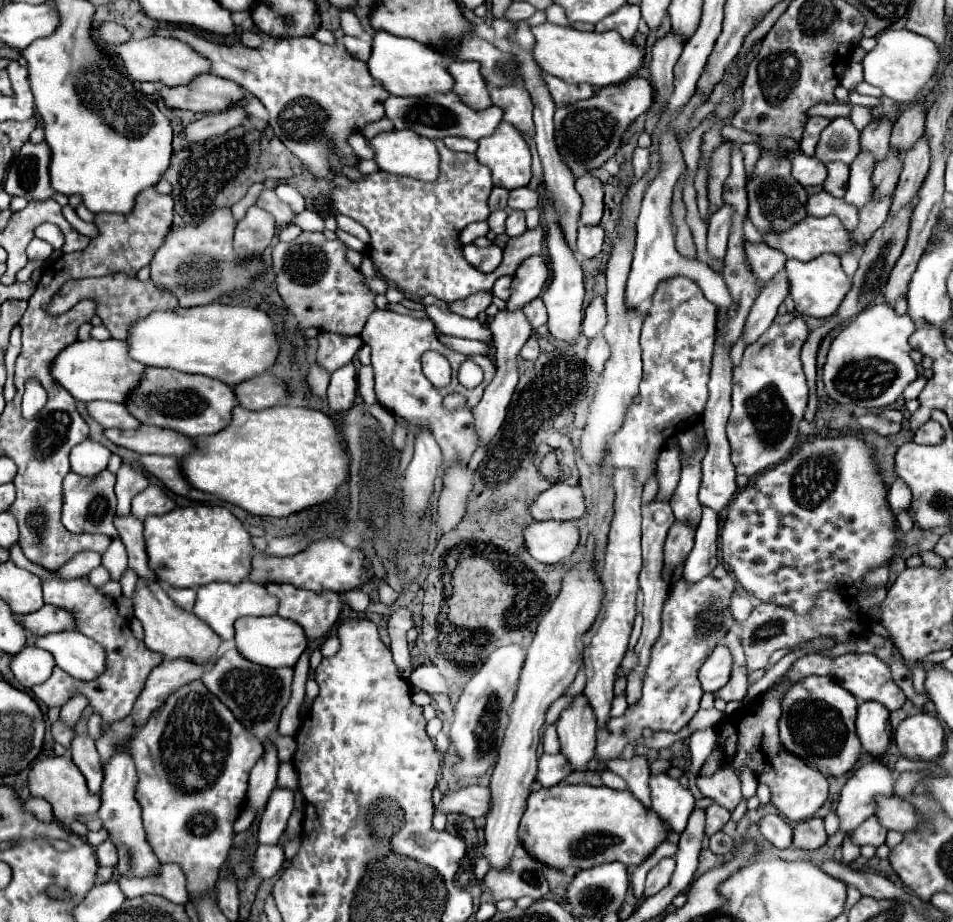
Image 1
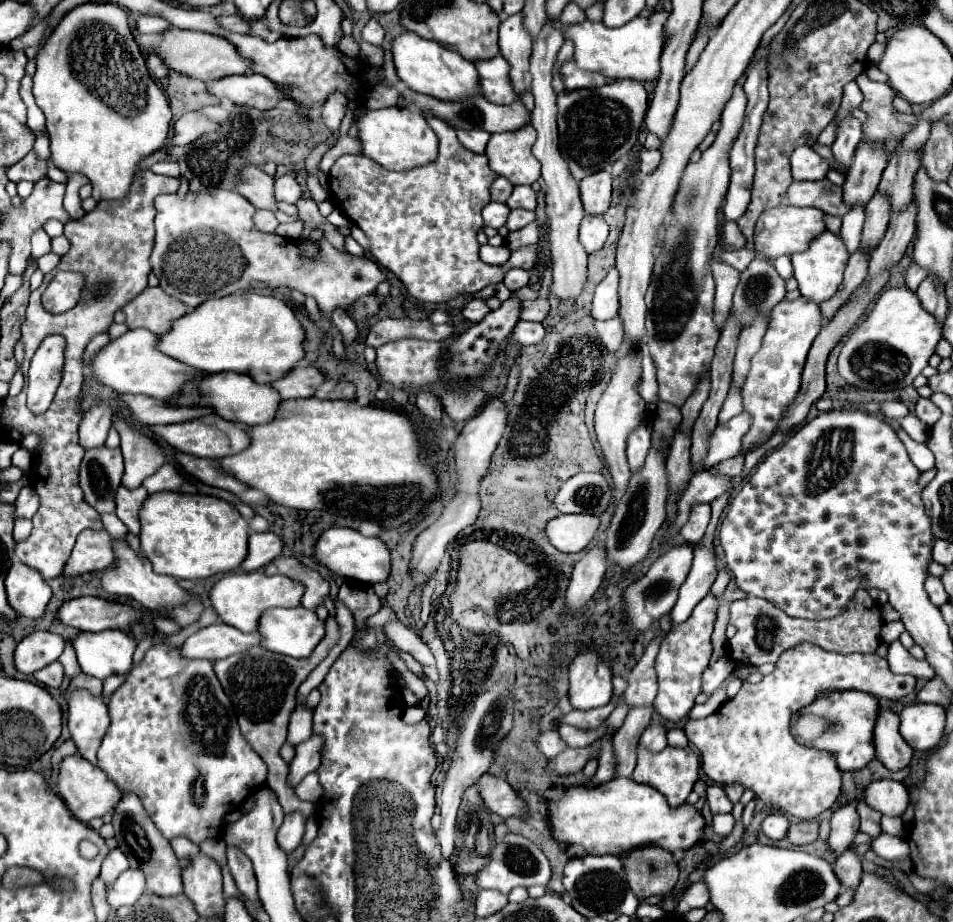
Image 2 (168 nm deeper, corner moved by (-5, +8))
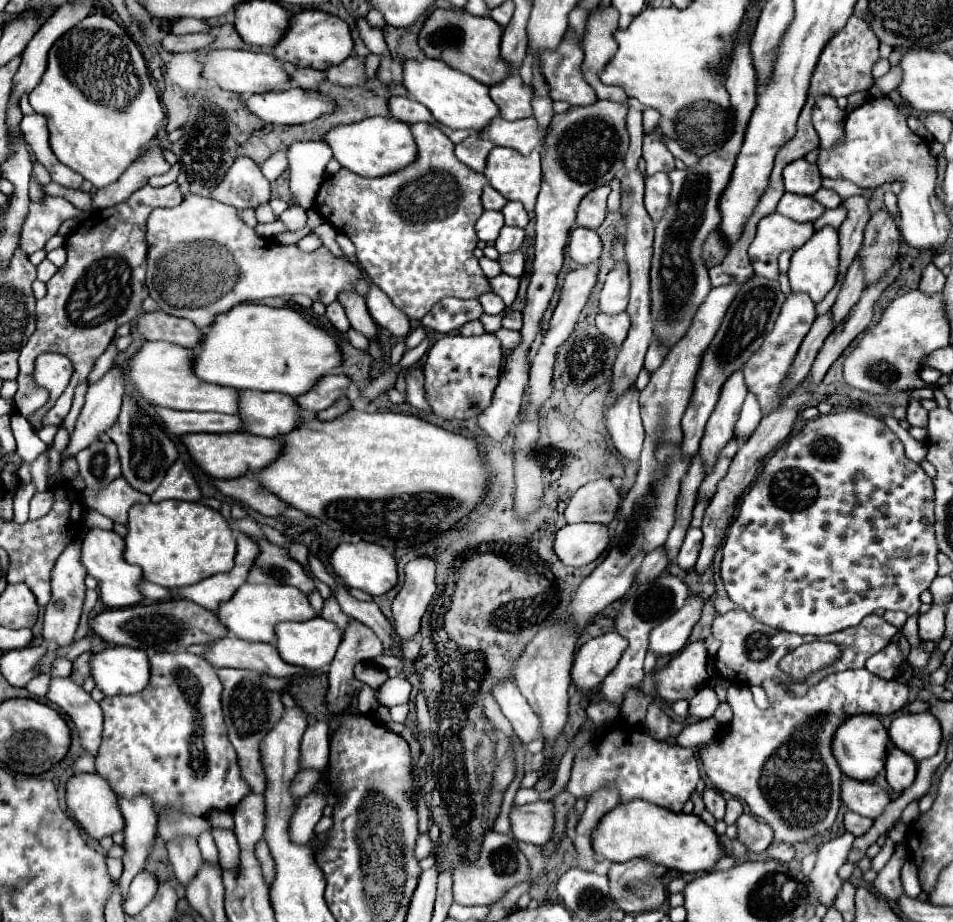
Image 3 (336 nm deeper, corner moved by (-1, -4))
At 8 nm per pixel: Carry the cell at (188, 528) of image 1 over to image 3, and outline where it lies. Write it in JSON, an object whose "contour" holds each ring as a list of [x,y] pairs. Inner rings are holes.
{"contour":[[[148,502],[144,506],[132,506],[130,522],[128,522],[128,536],[126,536],[126,552],[124,558],[130,564],[136,564],[144,572],[144,580],[160,584],[164,588],[184,588],[192,586],[204,578],[214,574],[224,574],[234,566],[236,556],[236,538],[230,524],[218,510],[212,510],[200,502]]]}

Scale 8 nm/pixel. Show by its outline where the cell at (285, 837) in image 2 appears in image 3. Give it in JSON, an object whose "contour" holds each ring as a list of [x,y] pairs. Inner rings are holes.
{"contour":[[[310,794],[308,798],[304,798],[300,802],[300,806],[296,808],[294,816],[290,818],[290,838],[296,844],[308,844],[314,832],[316,822],[322,818],[322,810],[324,810],[326,802],[324,802],[324,794]]]}

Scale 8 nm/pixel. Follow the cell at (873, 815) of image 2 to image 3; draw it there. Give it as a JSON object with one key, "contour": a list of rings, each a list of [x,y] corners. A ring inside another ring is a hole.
{"contour":[[[846,812],[844,814],[844,826],[848,832],[852,832],[854,836],[864,836],[870,826],[872,826],[872,820],[870,818],[864,818],[860,814],[854,814],[854,812]]]}

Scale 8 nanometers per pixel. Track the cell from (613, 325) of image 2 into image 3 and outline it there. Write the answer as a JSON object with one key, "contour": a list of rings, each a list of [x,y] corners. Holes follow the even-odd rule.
{"contour":[[[626,312],[616,314],[616,316],[606,316],[606,314],[598,314],[596,316],[596,326],[598,330],[614,344],[620,346],[628,334],[630,328],[630,318]]]}

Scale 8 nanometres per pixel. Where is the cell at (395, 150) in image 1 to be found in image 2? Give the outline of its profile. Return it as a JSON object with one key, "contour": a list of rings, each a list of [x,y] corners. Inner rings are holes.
{"contour":[[[380,108],[368,110],[358,118],[358,140],[362,142],[360,154],[378,162],[388,170],[410,170],[432,162],[438,154],[436,134],[426,124],[426,118],[416,108]]]}

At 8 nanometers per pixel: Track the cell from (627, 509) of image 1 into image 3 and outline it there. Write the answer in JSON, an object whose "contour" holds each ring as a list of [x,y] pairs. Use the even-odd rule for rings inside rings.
{"contour":[[[630,388],[624,396],[620,396],[610,408],[606,418],[606,428],[610,432],[610,440],[614,448],[630,462],[640,458],[644,428],[638,410],[638,390]]]}

